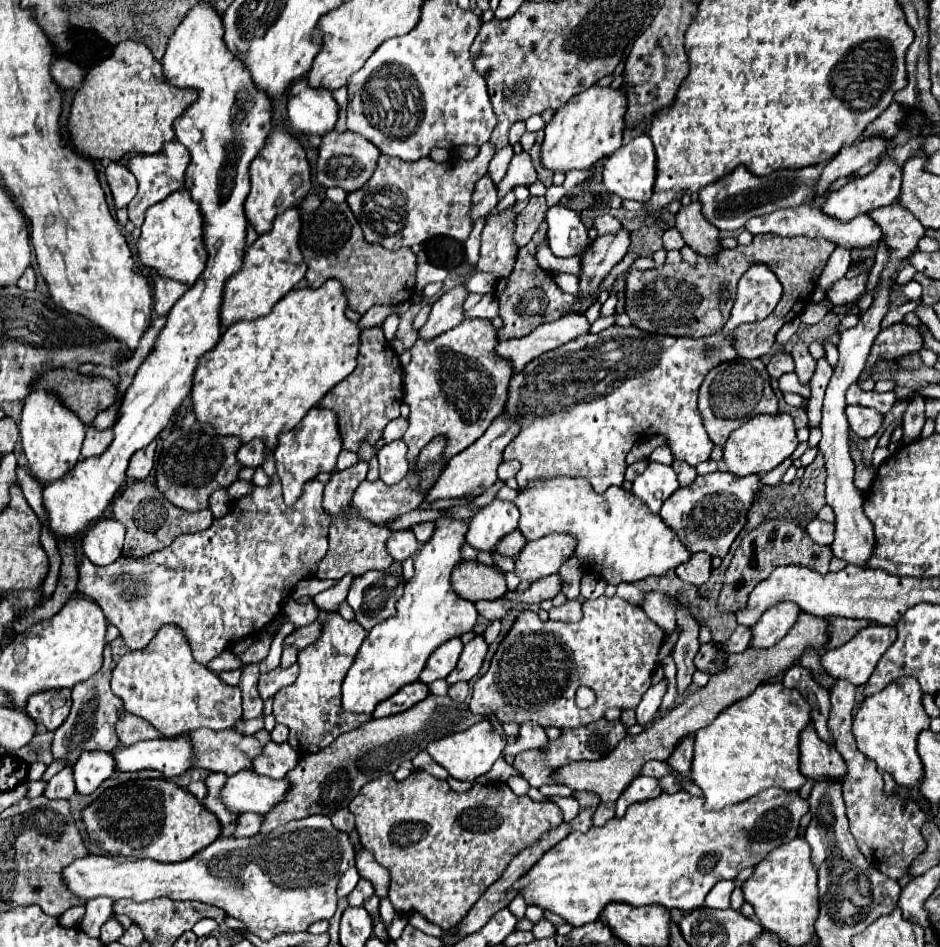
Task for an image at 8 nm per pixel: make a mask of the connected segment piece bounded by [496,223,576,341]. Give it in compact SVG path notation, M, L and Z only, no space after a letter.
M542 223L542 227L538 229L536 237L530 241L528 247L522 247L518 251L518 259L514 263L512 273L506 279L500 279L496 285L496 297L500 303L500 317L504 321L502 329L496 331L496 339L510 339L510 337L524 337L526 333L530 333L532 329L536 329L540 323L548 323L548 321L556 321L562 315L566 315L572 305L576 303L574 295L568 295L564 291L558 289L558 285L554 283L552 275L546 273L544 269L538 267L534 251L536 247L546 241L546 223Z

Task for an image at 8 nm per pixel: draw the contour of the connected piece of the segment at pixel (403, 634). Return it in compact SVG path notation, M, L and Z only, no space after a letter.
M438 517L432 539L422 545L414 557L414 577L406 583L404 595L396 603L396 615L376 625L360 647L342 685L342 709L354 713L372 713L374 707L398 693L404 685L418 681L428 657L446 641L474 629L478 611L474 603L464 601L452 589L450 575L462 563L462 545L468 521Z

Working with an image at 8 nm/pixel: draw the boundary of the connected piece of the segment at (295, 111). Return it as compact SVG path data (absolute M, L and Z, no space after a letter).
M300 79L288 91L288 119L306 135L324 135L336 125L338 105L328 89L314 89Z

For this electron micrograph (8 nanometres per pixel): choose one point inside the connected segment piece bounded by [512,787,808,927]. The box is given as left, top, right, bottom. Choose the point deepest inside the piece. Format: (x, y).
(670, 851)

